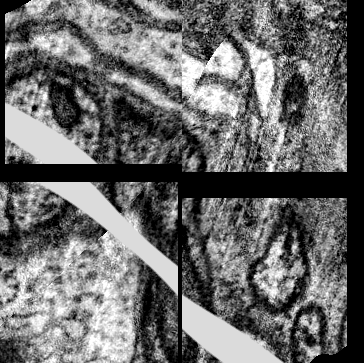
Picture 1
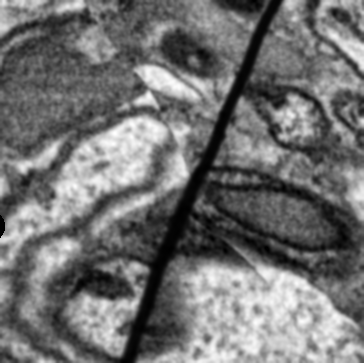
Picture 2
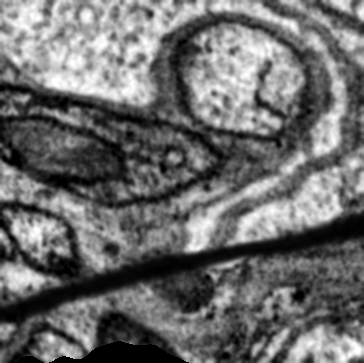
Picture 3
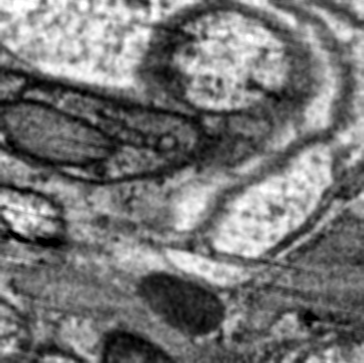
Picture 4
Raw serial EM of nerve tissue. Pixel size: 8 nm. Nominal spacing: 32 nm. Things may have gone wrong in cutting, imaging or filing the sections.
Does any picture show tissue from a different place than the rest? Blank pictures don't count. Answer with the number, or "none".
none

